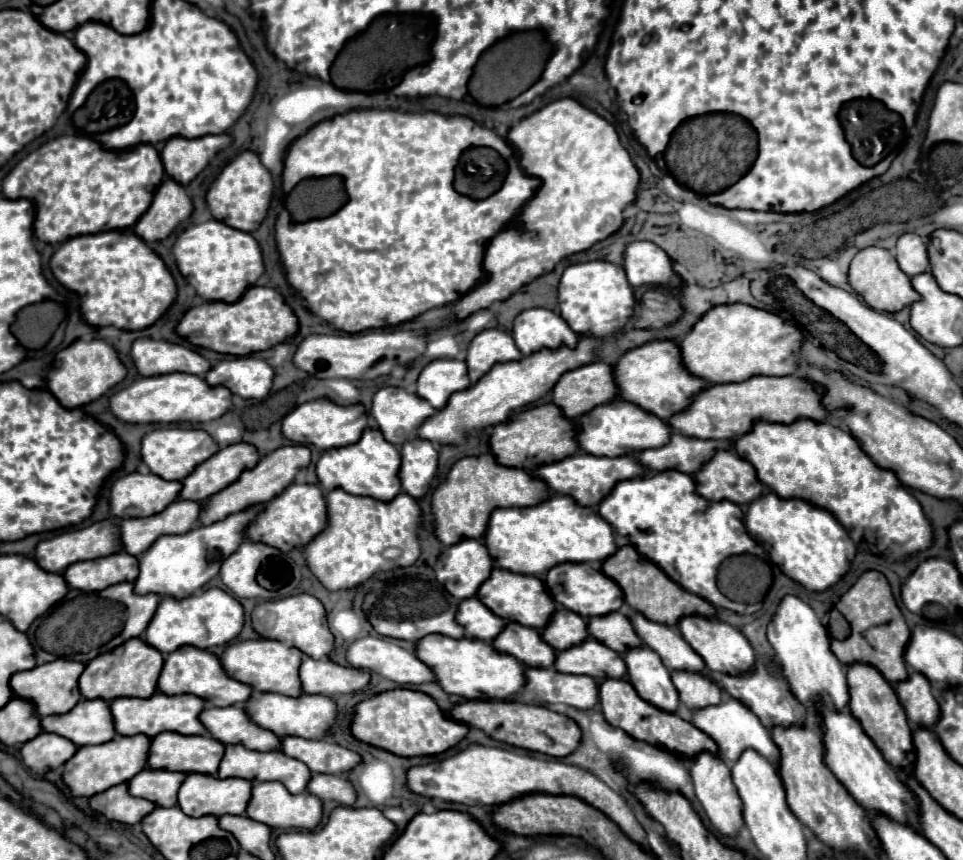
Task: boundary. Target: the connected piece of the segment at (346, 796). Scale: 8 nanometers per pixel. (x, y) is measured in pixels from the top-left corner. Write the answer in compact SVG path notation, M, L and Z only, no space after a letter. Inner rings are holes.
M313 775L307 791L323 801L337 801L341 805L355 805L357 793L345 775Z

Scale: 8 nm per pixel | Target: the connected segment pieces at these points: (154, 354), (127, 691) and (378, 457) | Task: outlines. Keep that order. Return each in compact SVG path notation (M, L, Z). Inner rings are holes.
M149 337L137 339L133 343L131 357L137 365L137 371L145 377L177 371L205 375L211 369L209 361L199 353L195 353L193 349L169 341L155 341Z
M131 639L119 645L111 653L103 653L89 661L83 675L79 677L79 689L85 699L113 701L117 697L151 697L157 691L157 679L163 669L163 655L147 645L143 639Z
M365 429L357 443L325 451L317 463L317 477L325 491L343 489L351 495L367 495L377 501L391 501L401 493L399 449L389 443L379 429Z

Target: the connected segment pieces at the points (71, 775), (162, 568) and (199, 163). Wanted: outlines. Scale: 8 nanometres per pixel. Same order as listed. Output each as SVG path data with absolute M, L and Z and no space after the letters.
M117 735L115 739L101 745L79 747L77 753L63 767L63 781L69 785L71 793L77 797L93 797L113 785L133 779L139 771L147 767L151 739L147 735Z
M255 505L241 513L229 515L223 521L217 521L211 525L199 525L199 527L191 529L189 533L159 537L147 549L147 553L139 559L141 571L135 581L135 593L139 593L139 595L157 593L157 595L169 595L169 597L193 595L209 579L213 579L219 573L221 563L231 553L235 553L235 549L245 539L245 531L247 531L249 523L257 517L257 513L261 509L263 509L263 505Z
M203 135L197 139L173 137L161 151L161 159L165 165L165 173L173 177L177 183L191 183L209 161L231 143L231 135Z

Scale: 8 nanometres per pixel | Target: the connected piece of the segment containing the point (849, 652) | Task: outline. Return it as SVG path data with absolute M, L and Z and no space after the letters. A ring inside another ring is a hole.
M867 571L863 573L857 583L839 599L835 605L839 613L849 621L851 625L851 635L845 641L831 641L831 651L843 665L853 665L853 663L867 663L875 669L881 671L881 675L889 683L899 683L909 677L907 665L903 661L903 651L907 647L907 641L911 637L911 631L905 623L905 617L901 615L891 587L879 571Z

